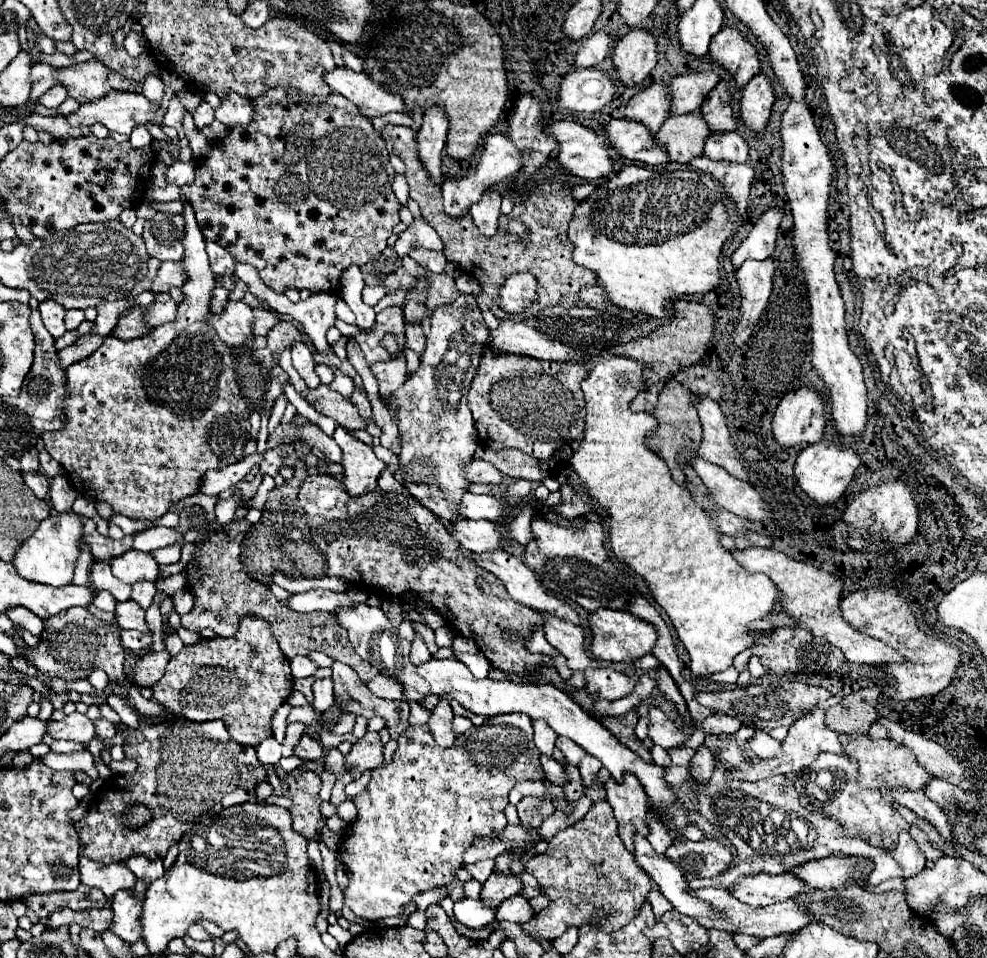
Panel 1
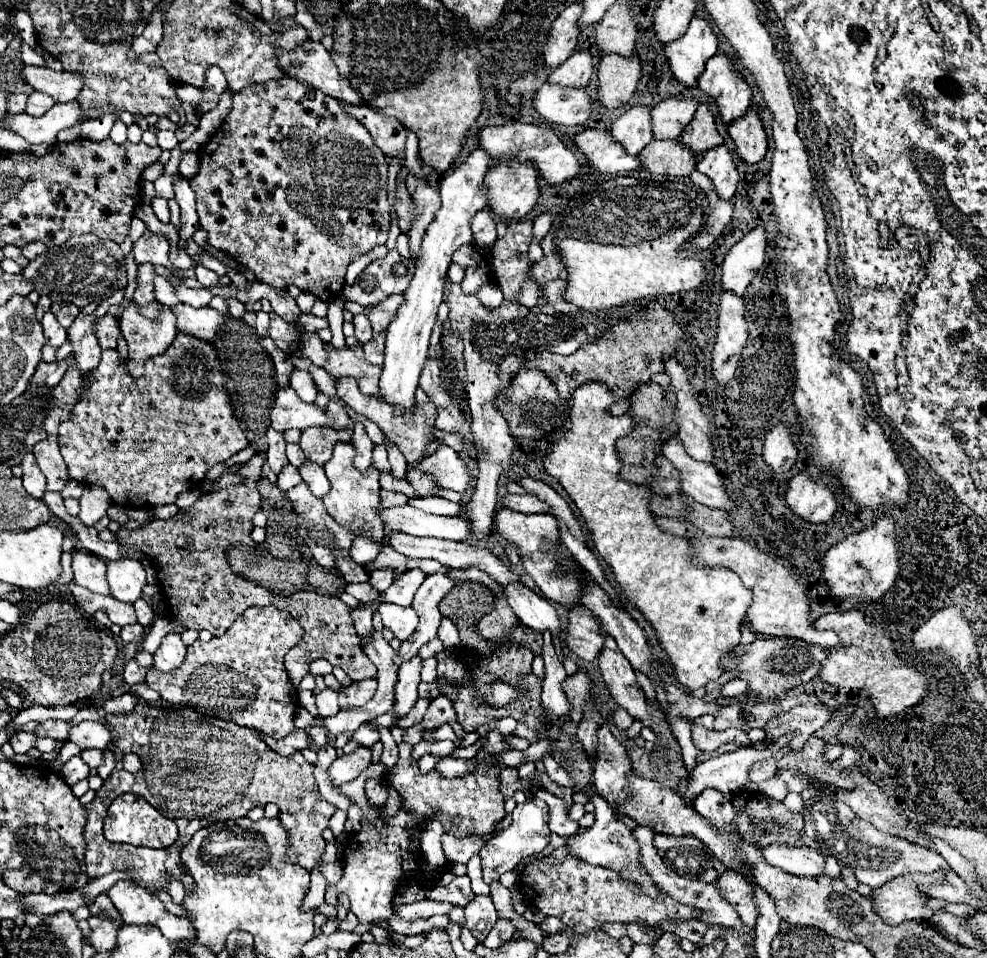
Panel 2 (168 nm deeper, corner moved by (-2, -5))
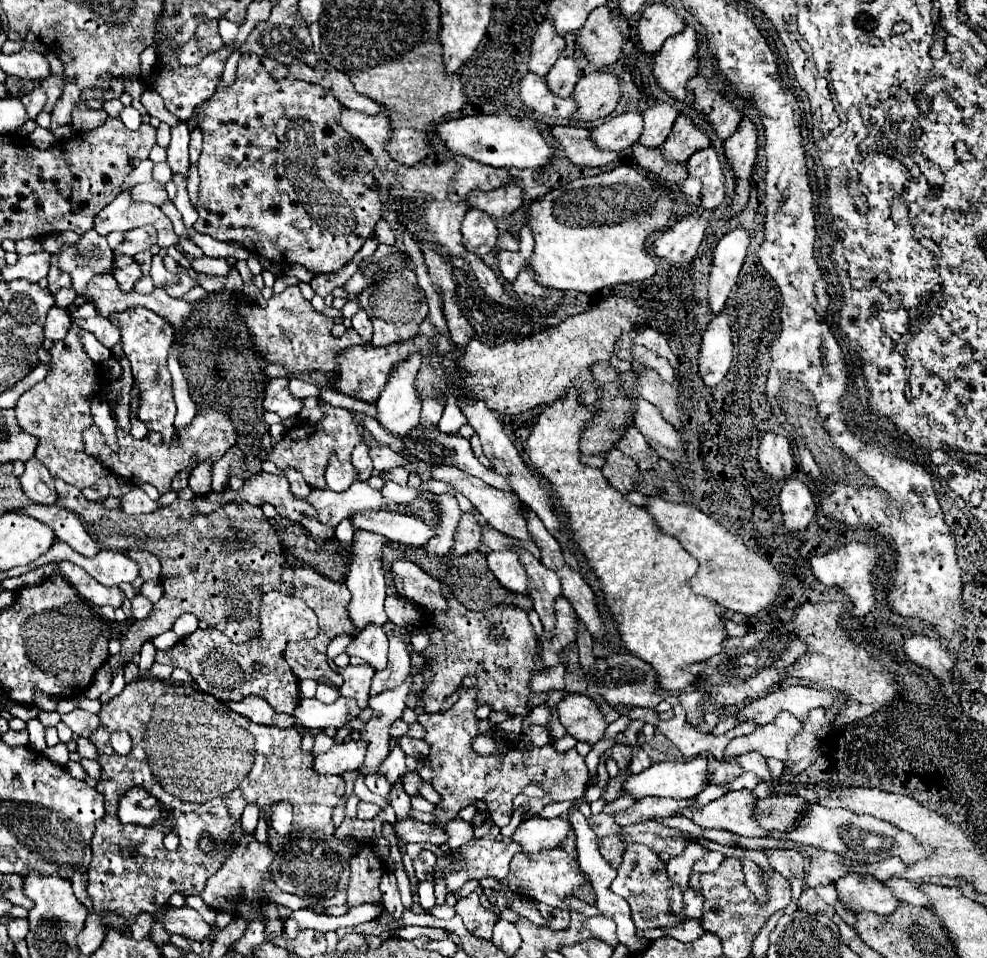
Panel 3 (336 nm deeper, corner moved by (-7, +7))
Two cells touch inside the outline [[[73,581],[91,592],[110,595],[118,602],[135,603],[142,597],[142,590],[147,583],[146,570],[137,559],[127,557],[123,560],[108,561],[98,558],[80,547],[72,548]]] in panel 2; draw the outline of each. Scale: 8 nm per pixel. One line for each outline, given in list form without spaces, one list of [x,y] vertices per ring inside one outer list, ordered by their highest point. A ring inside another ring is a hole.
[[[80,547],[72,548],[73,581],[91,592],[110,595],[106,561]]]
[[[130,557],[106,563],[106,582],[110,596],[126,603],[135,603],[142,597],[143,587],[148,585],[145,568],[139,560]]]

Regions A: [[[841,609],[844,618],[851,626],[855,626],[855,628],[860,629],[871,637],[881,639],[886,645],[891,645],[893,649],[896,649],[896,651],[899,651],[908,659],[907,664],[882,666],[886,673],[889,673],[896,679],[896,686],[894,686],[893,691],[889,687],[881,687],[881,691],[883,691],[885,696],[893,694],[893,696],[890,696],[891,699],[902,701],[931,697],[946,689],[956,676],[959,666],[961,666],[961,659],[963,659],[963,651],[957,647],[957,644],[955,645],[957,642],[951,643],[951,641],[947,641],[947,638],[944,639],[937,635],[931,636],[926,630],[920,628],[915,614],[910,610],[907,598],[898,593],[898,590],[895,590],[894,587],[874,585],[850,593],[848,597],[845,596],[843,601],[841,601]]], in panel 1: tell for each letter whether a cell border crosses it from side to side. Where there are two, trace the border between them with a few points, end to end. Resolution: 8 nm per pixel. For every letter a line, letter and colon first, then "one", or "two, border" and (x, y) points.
A: one

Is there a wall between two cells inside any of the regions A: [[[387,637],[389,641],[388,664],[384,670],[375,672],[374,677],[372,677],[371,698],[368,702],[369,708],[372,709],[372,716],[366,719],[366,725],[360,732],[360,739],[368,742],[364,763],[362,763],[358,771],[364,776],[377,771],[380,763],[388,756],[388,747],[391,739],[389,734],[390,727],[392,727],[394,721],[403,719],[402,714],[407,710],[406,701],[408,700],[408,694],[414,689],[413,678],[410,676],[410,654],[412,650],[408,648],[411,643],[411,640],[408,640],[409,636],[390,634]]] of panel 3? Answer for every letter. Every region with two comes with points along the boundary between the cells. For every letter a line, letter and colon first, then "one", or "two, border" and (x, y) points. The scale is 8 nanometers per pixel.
A: two, border (409, 675), (393, 688), (380, 691), (371, 696)

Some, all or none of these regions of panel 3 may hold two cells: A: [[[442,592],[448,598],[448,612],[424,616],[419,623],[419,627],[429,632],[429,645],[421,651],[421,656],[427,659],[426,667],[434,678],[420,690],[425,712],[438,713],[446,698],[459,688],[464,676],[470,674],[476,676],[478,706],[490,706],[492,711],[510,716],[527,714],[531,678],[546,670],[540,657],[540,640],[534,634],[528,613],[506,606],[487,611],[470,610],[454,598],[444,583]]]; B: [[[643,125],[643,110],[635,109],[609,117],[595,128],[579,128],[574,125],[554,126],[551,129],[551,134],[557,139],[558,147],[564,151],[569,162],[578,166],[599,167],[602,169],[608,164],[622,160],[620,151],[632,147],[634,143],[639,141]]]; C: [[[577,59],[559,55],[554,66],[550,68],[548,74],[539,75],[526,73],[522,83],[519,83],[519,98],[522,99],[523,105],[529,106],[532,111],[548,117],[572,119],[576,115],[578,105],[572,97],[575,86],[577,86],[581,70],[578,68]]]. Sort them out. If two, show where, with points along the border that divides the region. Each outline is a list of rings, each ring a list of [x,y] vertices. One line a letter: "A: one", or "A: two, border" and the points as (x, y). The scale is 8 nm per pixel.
A: one
B: two, border (593, 128), (590, 137), (599, 148), (619, 151)
C: two, border (545, 75), (545, 82), (555, 95), (570, 97)

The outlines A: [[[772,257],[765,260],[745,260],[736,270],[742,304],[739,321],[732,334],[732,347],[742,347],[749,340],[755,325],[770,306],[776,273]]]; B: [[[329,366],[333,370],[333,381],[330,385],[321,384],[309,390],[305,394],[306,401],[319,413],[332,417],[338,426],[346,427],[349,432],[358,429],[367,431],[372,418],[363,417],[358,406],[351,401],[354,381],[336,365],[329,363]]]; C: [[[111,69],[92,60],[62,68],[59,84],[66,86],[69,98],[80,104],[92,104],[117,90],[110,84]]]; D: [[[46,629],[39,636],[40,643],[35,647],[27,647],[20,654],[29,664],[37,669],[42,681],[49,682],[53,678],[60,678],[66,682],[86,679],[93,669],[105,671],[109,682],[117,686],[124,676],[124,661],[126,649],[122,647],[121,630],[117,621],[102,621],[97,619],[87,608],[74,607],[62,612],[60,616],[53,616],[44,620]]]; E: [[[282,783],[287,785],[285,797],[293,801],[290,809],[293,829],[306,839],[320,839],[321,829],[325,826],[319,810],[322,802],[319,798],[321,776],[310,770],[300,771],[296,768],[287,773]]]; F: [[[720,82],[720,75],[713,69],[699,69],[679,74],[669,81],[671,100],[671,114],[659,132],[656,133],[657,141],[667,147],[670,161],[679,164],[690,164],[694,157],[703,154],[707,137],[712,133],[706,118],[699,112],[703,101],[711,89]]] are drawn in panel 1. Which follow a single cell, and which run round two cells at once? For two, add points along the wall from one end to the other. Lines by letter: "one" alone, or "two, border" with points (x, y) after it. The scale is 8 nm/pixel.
A: one
B: two, border (328, 386), (339, 392), (350, 398)
C: one
D: one
E: one
F: two, border (698, 111), (684, 113), (671, 114)

